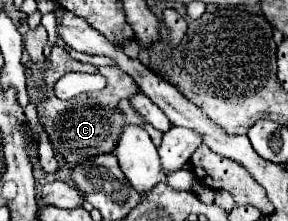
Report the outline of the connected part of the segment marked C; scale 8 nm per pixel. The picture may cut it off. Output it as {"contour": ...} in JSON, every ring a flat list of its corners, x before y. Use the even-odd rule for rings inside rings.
{"contour":[[53,46,51,56,45,60,45,66,49,66,45,70,45,98,43,104,35,104,37,106,37,118,43,124,53,148,57,154,63,156,63,160,67,162,69,168,91,160,99,154,113,154,115,150,115,142,119,140,119,130,123,130,123,122,125,118,115,112,119,106,119,100,123,98,131,98,135,96,135,92,139,92,139,86,135,86,135,80,125,74,123,70,119,70,117,66,113,68,97,68,93,64,83,64,73,60,61,46],[67,72,87,72,87,74,103,74,107,78,107,86,101,92,93,92,93,94,81,94,73,100,61,102,53,96,53,86,55,82,67,74]]}

